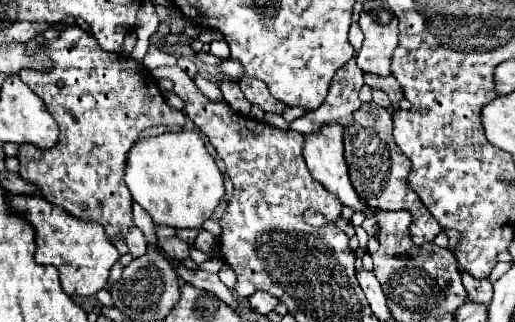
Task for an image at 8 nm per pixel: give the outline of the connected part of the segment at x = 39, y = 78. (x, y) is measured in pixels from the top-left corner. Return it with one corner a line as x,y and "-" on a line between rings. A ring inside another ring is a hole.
77,25
63,27
61,35
53,41
49,41
47,47
39,45
35,39
27,43
29,53
45,51
55,67
49,73
35,73
31,69
19,73
21,81
33,89
37,97
43,99
49,113
59,121
59,145
55,149
33,149
33,145
21,145
19,147
19,163
21,171
19,175
25,181
31,181
39,187
41,195
51,201
57,207
63,207
67,213
83,219
83,221
95,221
105,227
105,233
109,239
113,239
117,233
125,235
125,231
133,225
131,221
131,193
125,185
125,159
129,149
133,147
137,135
153,125
173,125
183,127
186,115
182,110
169,107
165,97
161,97
161,91
157,87
157,79
151,75
149,69
145,69
141,63
137,63
129,55
109,53
103,51
97,45
97,39
85,33

